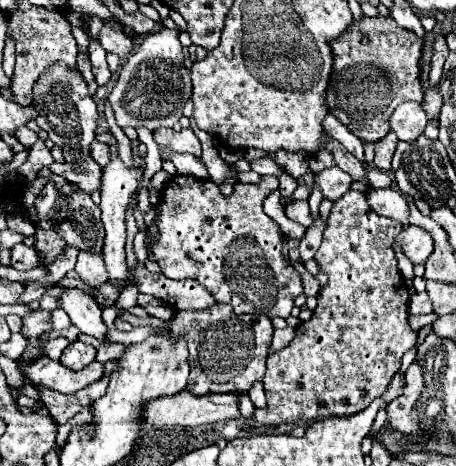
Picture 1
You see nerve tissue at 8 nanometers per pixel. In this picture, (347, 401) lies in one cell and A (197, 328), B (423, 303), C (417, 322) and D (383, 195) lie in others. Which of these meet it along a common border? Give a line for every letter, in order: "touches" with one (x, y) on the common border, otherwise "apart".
A: touches (266, 366)
B: touches (408, 305)
C: touches (409, 324)
D: touches (379, 214)

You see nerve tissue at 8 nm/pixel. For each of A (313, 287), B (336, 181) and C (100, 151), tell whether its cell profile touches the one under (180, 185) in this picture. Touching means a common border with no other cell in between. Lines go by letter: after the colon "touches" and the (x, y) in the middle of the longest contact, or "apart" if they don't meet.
A: touches (299, 276)
B: apart
C: apart

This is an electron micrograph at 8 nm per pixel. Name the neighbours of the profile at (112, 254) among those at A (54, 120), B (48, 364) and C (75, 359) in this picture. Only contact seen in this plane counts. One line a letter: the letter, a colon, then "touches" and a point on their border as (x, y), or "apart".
A: touches (100, 178)
B: apart
C: apart

